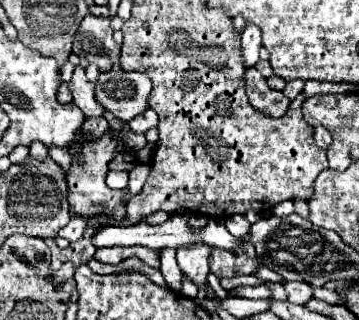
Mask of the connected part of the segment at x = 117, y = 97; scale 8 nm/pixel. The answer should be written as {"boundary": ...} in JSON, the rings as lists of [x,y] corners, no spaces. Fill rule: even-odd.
{"boundary":[[[123,69],[99,75],[95,83],[95,97],[105,109],[125,123],[141,115],[149,105],[151,79],[143,73],[127,73]]]}

